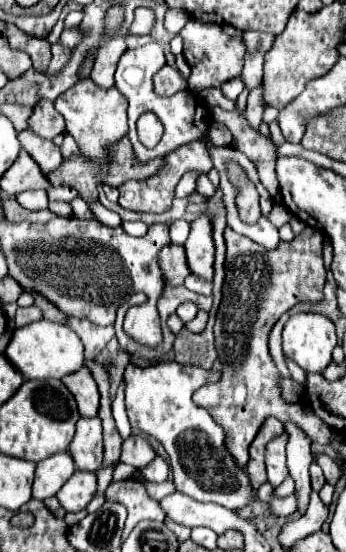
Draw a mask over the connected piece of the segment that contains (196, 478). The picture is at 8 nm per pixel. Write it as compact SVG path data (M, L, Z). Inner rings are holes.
M160 361L148 367L128 363L124 369L124 399L130 425L144 435L158 439L170 455L170 467L174 473L176 491L198 499L224 505L228 509L240 509L250 503L254 495L248 483L246 471L240 471L232 457L224 449L224 431L212 421L208 411L200 409L192 401L192 393L206 383L214 383L220 377L218 371L206 371L192 365Z

